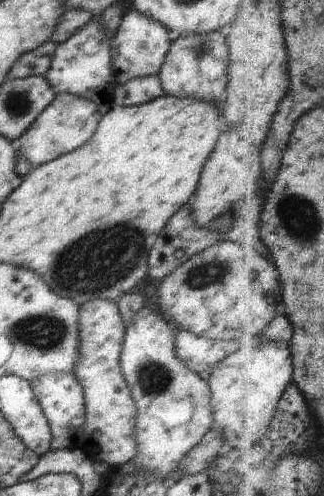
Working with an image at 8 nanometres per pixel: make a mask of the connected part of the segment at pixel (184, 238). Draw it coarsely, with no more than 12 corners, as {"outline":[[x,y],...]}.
{"outline":[[186,204],[161,229],[146,275],[163,279],[216,245]]}

